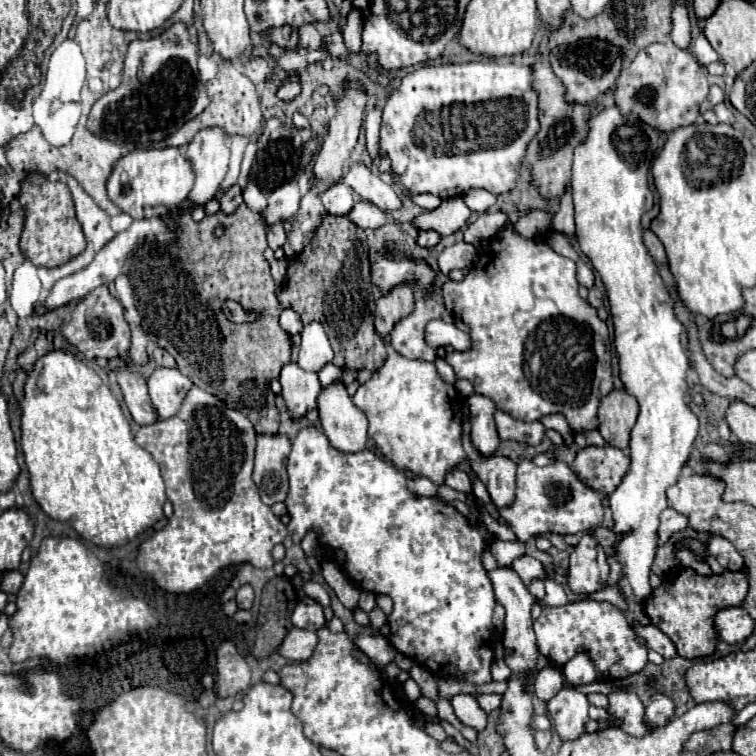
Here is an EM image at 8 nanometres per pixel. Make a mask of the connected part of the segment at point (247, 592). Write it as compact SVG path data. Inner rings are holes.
M246 584L246 586L242 586L242 588L236 590L236 604L238 604L238 608L242 608L242 610L250 610L252 598L254 598L252 586Z

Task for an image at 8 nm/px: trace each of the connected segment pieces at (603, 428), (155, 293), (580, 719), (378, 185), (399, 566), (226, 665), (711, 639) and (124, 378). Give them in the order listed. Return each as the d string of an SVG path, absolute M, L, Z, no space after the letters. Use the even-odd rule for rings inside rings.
M624 388L612 390L608 396L600 400L598 430L610 446L624 450L628 448L628 436L632 426L636 424L636 416L638 416L636 398L624 392Z
M184 200L180 206L166 214L166 218L174 222L174 242L160 244L156 240L146 240L136 248L136 252L132 252L128 260L126 274L132 282L134 294L138 296L142 328L150 336L150 340L156 342L156 346L174 356L178 370L184 372L198 388L212 392L214 396L224 400L228 408L244 412L252 420L258 434L276 434L280 412L276 410L270 382L278 378L280 368L290 362L292 336L278 324L284 308L280 308L280 302L274 294L276 284L272 280L270 266L262 256L262 252L266 250L266 220L260 214L252 212L246 204L240 204L234 214L224 214L222 210L216 214L208 214L198 224L190 218L190 212L192 202ZM216 224L228 224L228 230L220 240L212 236ZM228 298L242 304L244 310L256 310L258 318L246 324L230 324L220 310L222 302Z
M564 680L562 690L552 700L548 700L548 716L562 740L574 740L584 734L588 706L586 694L578 692L568 680Z
M362 162L348 166L348 170L342 176L342 182L346 182L356 194L360 194L364 200L372 202L374 206L378 206L382 210L396 210L402 204L396 190L392 186L384 184L378 178L378 174L374 174Z
M310 426L310 428L302 428L296 436L296 440L292 442L292 450L290 450L290 456L288 456L288 462L286 462L286 468L288 468L288 478L290 478L290 492L284 500L286 504L286 512L290 516L290 522L288 522L288 534L292 538L294 544L300 544L300 540L312 530L318 534L318 540L322 546L330 546L330 550L342 550L344 552L344 570L346 574L350 576L352 582L358 584L358 588L362 590L368 590L368 592L374 592L374 594L386 594L392 598L394 602L394 610L392 614L388 616L388 624L390 624L390 642L392 646L406 654L408 658L412 658L414 662L418 662L420 666L424 666L426 670L430 670L434 676L438 678L462 678L466 682L472 682L472 684L486 684L490 682L490 664L492 664L492 610L494 610L494 592L492 592L492 582L488 580L488 574L482 566L482 554L486 550L486 544L488 544L488 530L484 526L484 522L480 520L480 512L476 508L472 508L472 518L460 514L454 506L438 500L438 498L424 498L424 496L418 496L414 494L410 488L408 488L408 474L398 470L390 460L382 458L380 454L376 454L374 450L370 448L364 448L360 452L354 452L354 454L348 454L348 452L340 452L336 450L328 436L324 436L322 430Z
M224 642L218 648L218 678L216 678L216 694L218 698L234 698L240 692L250 688L250 666L238 654L232 642Z
M678 568L674 578L662 580L662 584L644 602L644 612L650 622L660 628L678 650L682 658L700 658L714 652L716 632L712 626L718 608L740 606L748 594L748 578L744 572L724 572L722 576L702 578L692 568Z
M124 368L124 370L116 372L116 382L122 390L124 404L130 410L132 420L138 426L156 424L158 416L156 416L156 410L152 408L152 402L150 402L150 396L148 396L146 378L140 372Z

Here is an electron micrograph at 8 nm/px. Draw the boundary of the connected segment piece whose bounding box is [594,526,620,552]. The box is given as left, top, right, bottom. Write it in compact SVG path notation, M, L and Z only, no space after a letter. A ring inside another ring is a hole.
M602 526L594 528L594 536L596 536L596 540L598 540L608 552L612 550L612 544L616 544L616 540L620 540L620 536L616 536L616 532L612 532L612 530L608 530L608 528L602 528Z

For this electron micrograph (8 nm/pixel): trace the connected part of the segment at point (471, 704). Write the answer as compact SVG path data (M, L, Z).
M456 696L450 700L456 718L464 724L470 726L474 730L482 730L486 726L486 712L482 710L482 706L478 704L476 696Z

